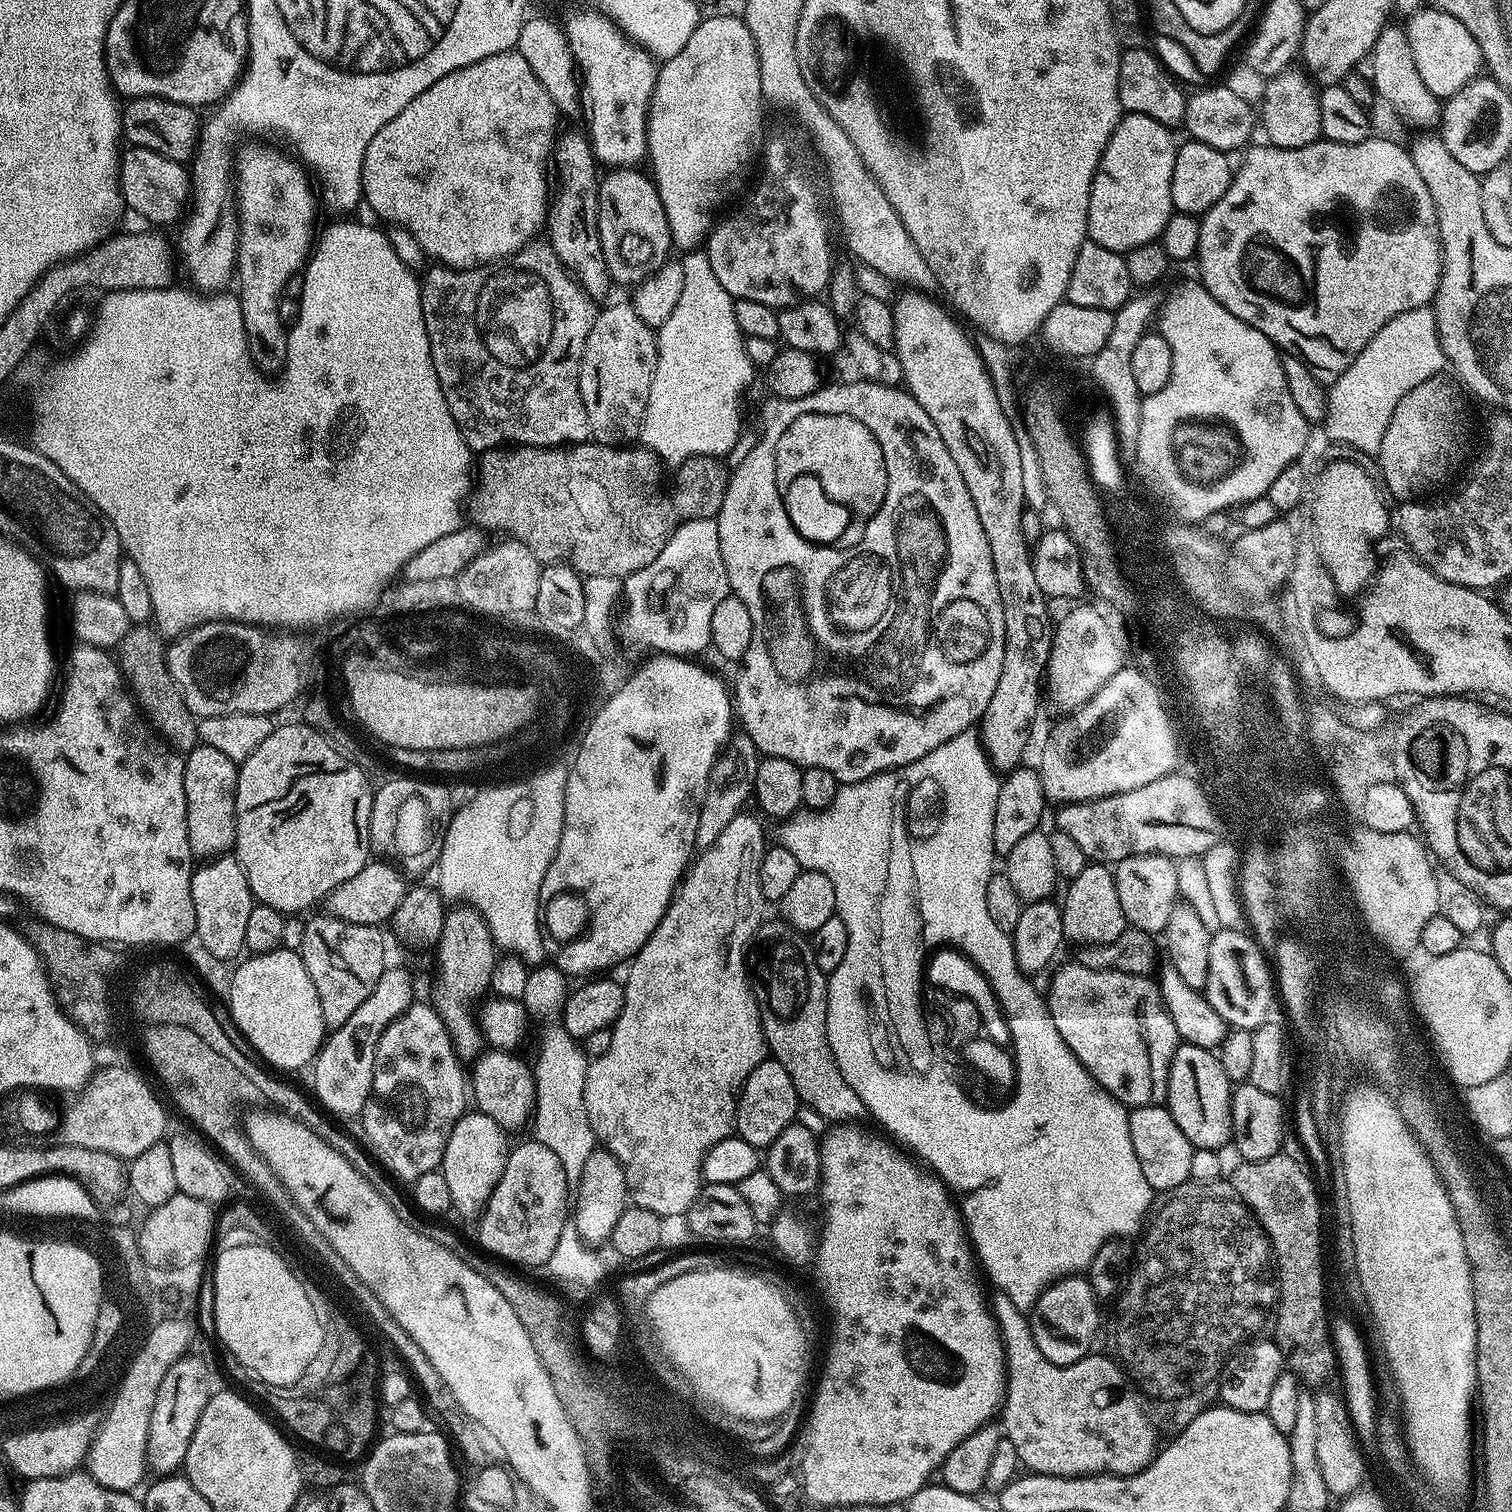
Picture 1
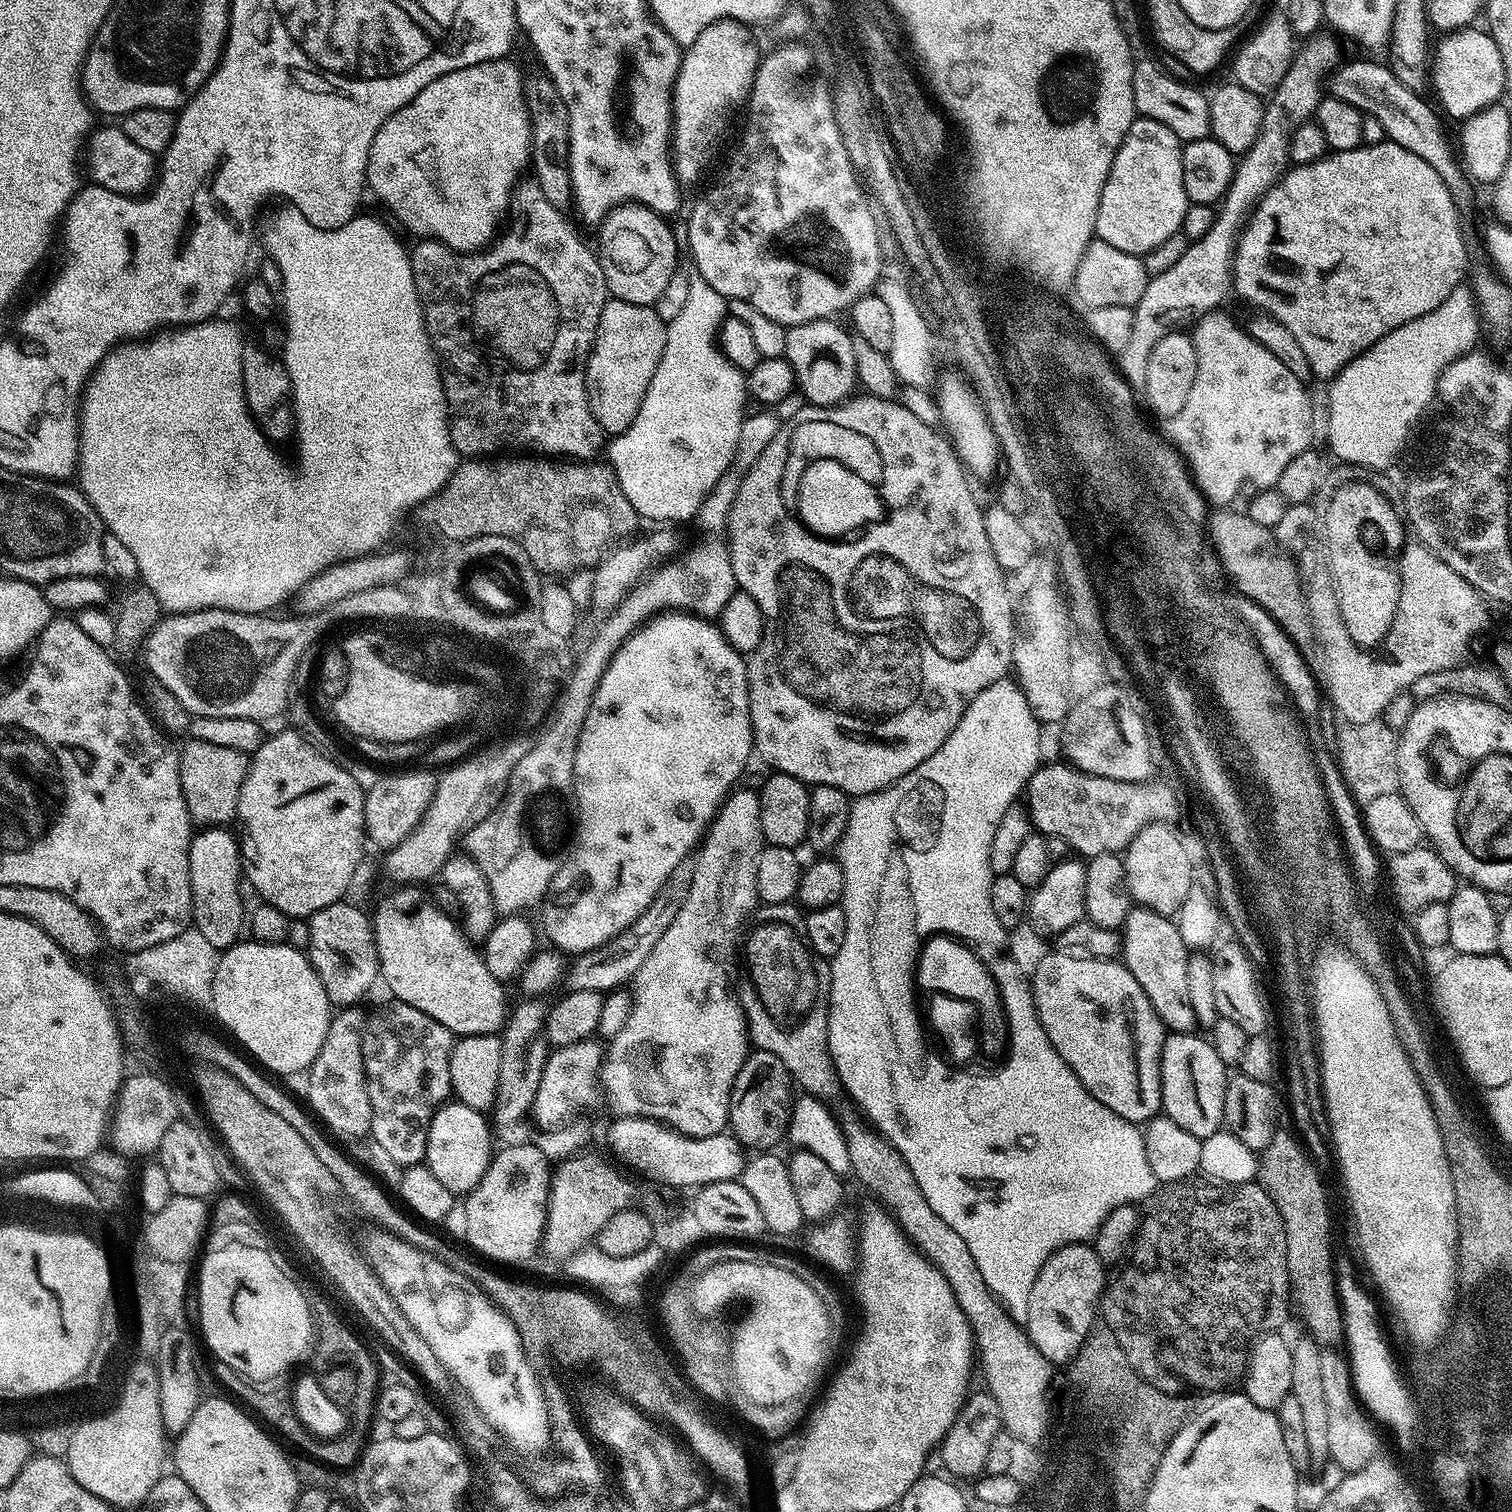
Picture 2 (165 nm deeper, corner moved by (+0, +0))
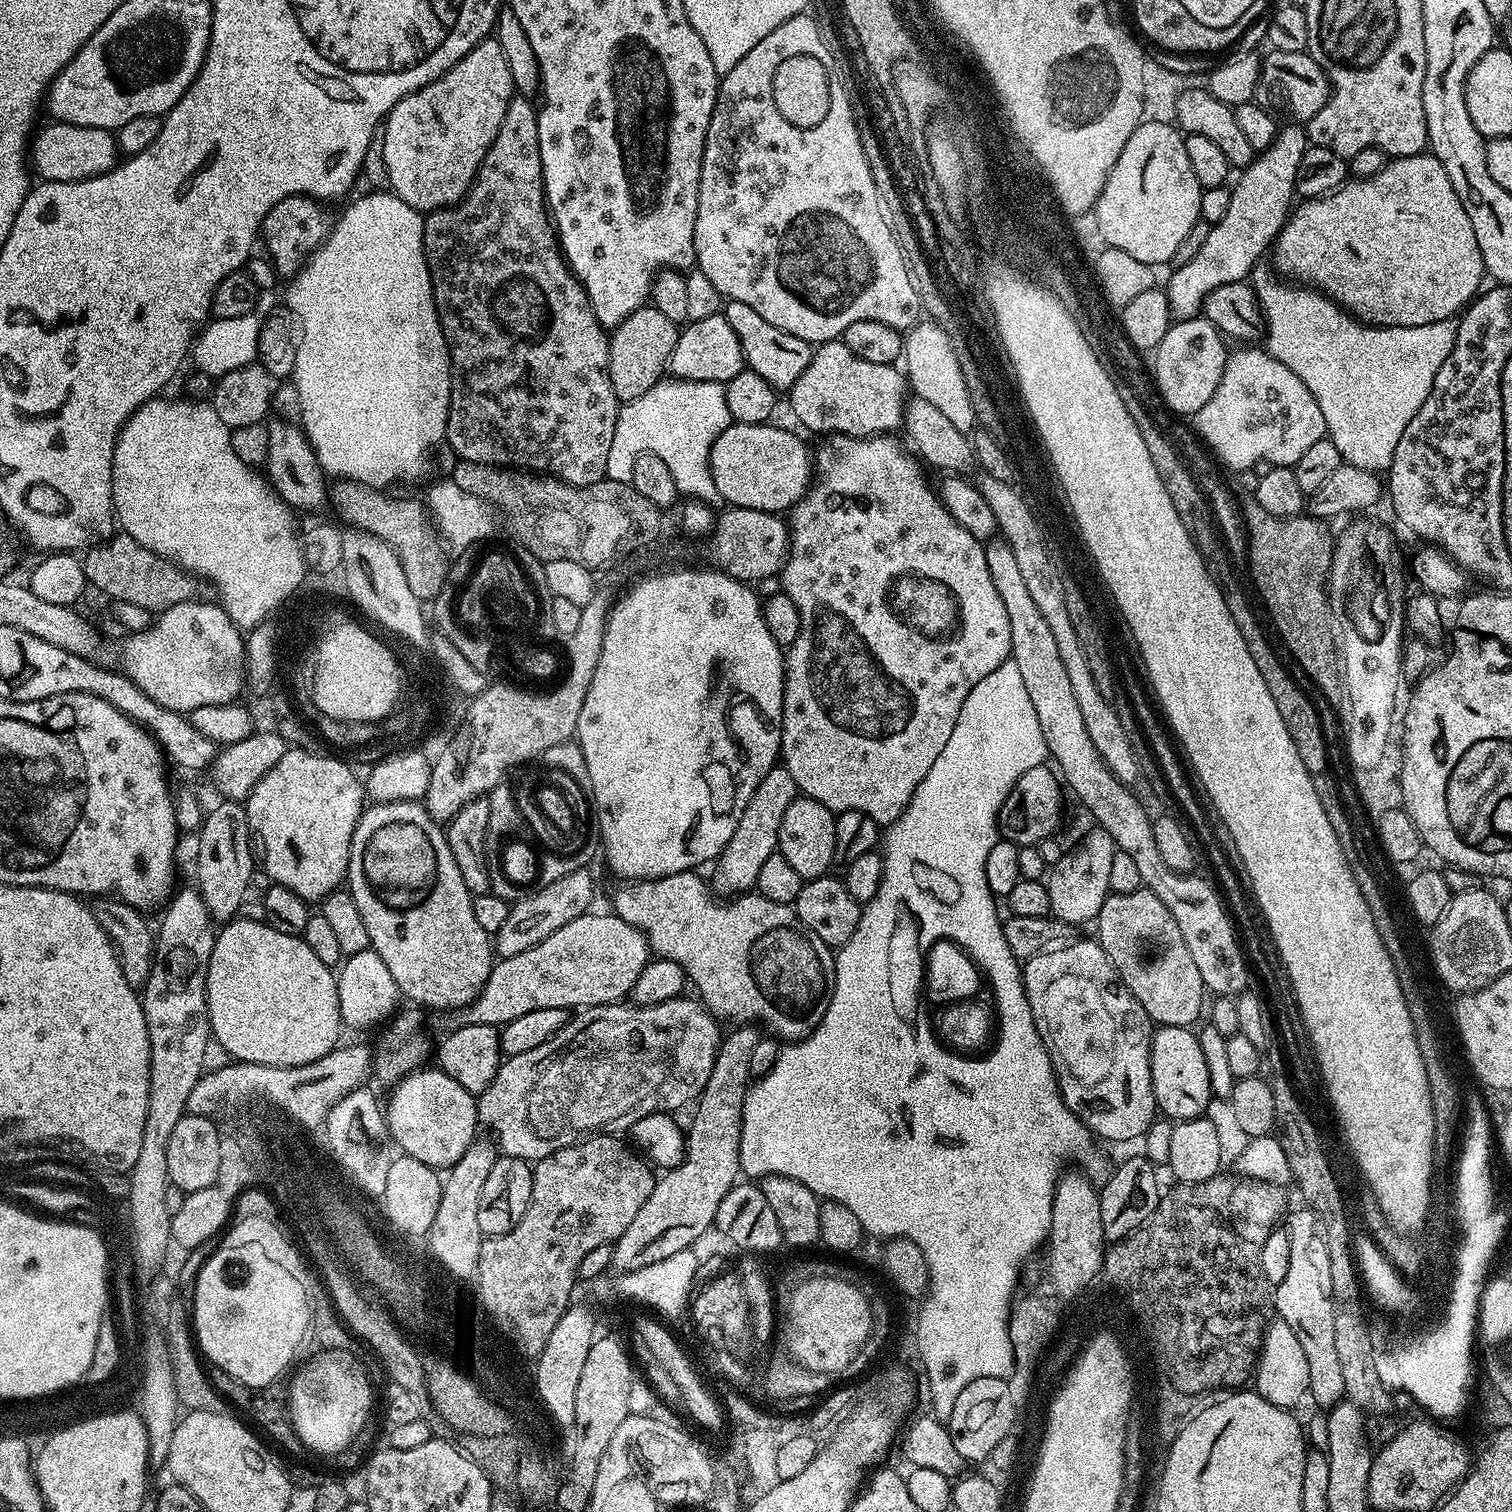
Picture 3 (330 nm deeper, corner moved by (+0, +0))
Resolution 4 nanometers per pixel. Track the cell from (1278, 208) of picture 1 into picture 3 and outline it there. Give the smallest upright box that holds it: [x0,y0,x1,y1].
[1274,154,1486,328]

